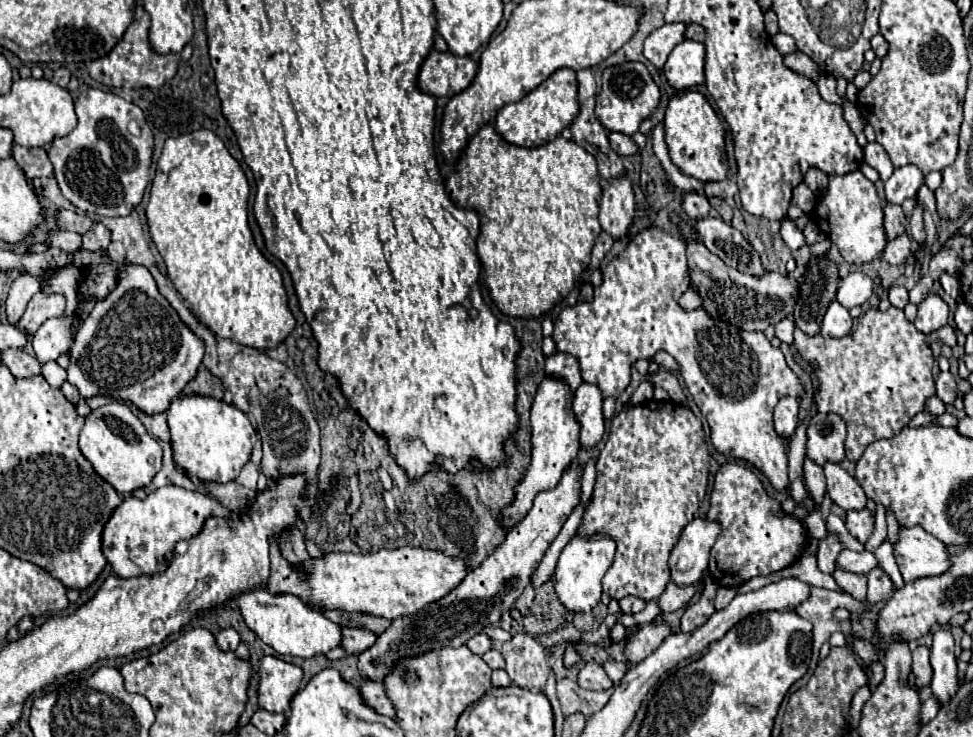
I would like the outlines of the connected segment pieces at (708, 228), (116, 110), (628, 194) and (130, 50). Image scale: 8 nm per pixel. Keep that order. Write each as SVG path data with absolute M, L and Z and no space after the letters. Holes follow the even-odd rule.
M706 218L696 222L696 232L710 252L720 256L728 266L738 268L750 276L764 276L766 270L760 262L760 254L744 240L744 236L726 224L722 218Z
M98 88L80 92L74 100L74 110L78 126L70 134L54 138L48 148L62 194L84 212L100 216L128 216L140 204L150 182L154 138L144 112L136 104ZM130 122L138 124L138 134L130 132Z
M628 176L612 180L600 202L600 224L602 230L612 238L626 236L630 224L634 222L634 192Z
M136 4L134 20L128 26L128 30L124 32L122 40L104 58L96 58L92 62L86 62L90 76L108 88L144 88L144 86L158 88L166 80L170 80L178 70L178 54L164 54L162 56L162 54L156 54L154 50L150 50L148 28L150 28L148 14L144 12L144 8L140 4Z

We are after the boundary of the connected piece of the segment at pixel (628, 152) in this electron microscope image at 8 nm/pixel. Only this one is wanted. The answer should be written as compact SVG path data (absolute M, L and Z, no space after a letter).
M610 132L610 134L608 134L608 140L610 140L612 150L614 150L618 156L632 156L632 154L638 154L638 146L636 146L636 144L632 142L632 138L626 136L626 134Z

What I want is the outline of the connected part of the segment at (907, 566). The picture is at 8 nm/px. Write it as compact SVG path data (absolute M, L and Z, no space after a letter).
M922 526L902 528L894 554L904 582L940 576L952 566L946 544L928 534Z

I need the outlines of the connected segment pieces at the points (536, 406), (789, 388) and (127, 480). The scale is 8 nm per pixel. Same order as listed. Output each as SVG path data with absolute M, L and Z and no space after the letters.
M544 378L542 380L542 384L538 386L538 392L534 396L534 402L532 402L530 426L532 426L530 464L526 466L522 480L514 486L514 500L508 506L504 506L504 510L500 510L498 524L506 532L512 530L528 514L528 510L532 508L532 500L538 492L550 490L560 482L564 470L578 456L580 426L578 426L574 412L572 412L572 392L562 380L556 380L556 378Z
M646 228L642 230L622 252L616 260L610 260L604 268L602 268L602 276L604 276L604 282L602 286L598 286L594 290L594 302L588 302L588 304L576 304L574 308L564 308L554 324L554 334L552 334L552 340L556 342L556 350L558 352L566 352L570 356L574 356L578 360L578 366L580 366L580 374L582 374L582 380L588 382L588 384L594 384L600 388L602 392L602 398L608 398L608 396L620 396L626 386L630 384L630 368L636 360L640 358L652 358L658 350L666 350L680 366L680 374L686 382L686 388L690 390L692 394L692 400L696 402L696 406L700 408L702 416L708 420L708 426L710 426L710 440L714 444L714 448L724 454L724 456L734 456L734 458L740 458L740 460L746 460L750 464L754 464L772 484L774 490L778 492L786 492L790 488L790 478L788 478L788 456L786 456L786 444L784 442L770 442L770 420L772 420L772 410L776 406L776 402L784 396L800 396L802 394L802 384L798 380L798 376L788 368L780 348L774 348L766 336L762 332L742 332L730 324L724 324L720 320L714 320L712 316L708 316L708 312L704 308L696 308L694 312L684 312L680 306L678 306L678 298L688 290L690 286L690 278L688 278L688 262L686 262L686 244L680 236L674 236L674 234L666 234L658 228Z
M122 402L106 404L86 416L80 432L80 452L92 464L98 476L102 476L118 494L130 494L136 488L144 488L162 468L162 448L146 432L142 422Z

